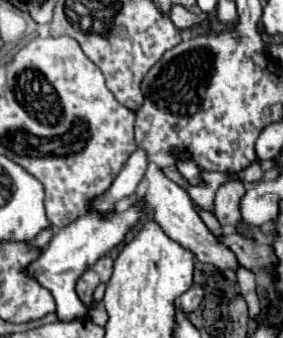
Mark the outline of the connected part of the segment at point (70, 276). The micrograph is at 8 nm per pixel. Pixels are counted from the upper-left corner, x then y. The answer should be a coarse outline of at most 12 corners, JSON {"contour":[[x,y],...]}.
{"contour":[[141,204],[59,228],[27,274],[59,320],[87,314],[77,278],[123,242]]}

